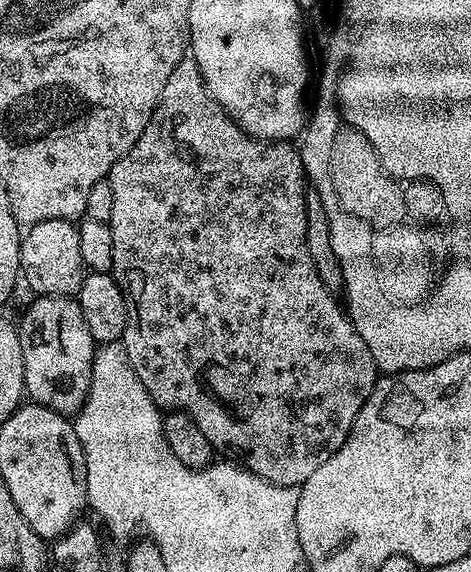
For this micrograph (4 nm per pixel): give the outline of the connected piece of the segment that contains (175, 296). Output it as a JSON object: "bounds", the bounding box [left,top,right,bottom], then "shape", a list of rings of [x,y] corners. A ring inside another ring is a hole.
{"bounds":[107,57,378,488],"shape":[[[185,57],[182,61],[178,61],[178,65],[174,65],[174,73],[170,73],[170,81],[166,81],[166,89],[162,89],[160,94],[160,103],[154,109],[146,129],[142,129],[142,137],[138,137],[138,141],[134,141],[131,149],[112,166],[107,180],[110,190],[114,193],[114,209],[110,212],[110,221],[108,222],[114,233],[114,261],[110,274],[118,281],[118,285],[123,289],[128,302],[128,320],[126,321],[122,346],[126,349],[126,357],[130,357],[130,365],[134,369],[134,373],[138,373],[138,381],[142,381],[142,385],[146,385],[146,389],[157,407],[190,413],[194,417],[194,421],[198,421],[198,429],[202,429],[202,433],[206,433],[206,441],[210,441],[213,452],[220,454],[221,451],[224,454],[221,456],[242,465],[247,471],[253,471],[255,475],[262,477],[267,483],[273,483],[279,487],[299,488],[300,484],[306,481],[306,477],[310,477],[310,473],[314,473],[314,469],[318,469],[318,465],[323,465],[328,458],[334,457],[334,453],[340,448],[342,441],[346,441],[346,437],[354,425],[354,417],[358,417],[358,409],[362,409],[362,405],[366,405],[366,397],[370,397],[378,378],[378,368],[370,349],[366,349],[366,341],[362,341],[362,337],[358,337],[341,300],[337,296],[337,300],[332,296],[335,294],[322,281],[318,269],[314,269],[314,261],[310,261],[310,249],[306,249],[306,201],[304,200],[306,176],[299,150],[288,141],[256,139],[254,136],[248,135],[233,121],[231,115],[224,110],[224,106],[208,92],[208,82],[202,77],[195,59]]]}

